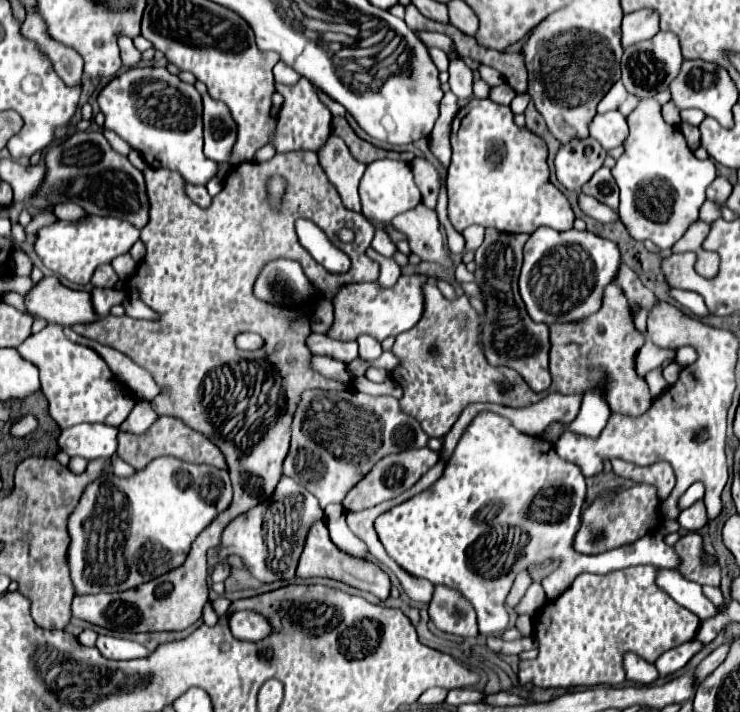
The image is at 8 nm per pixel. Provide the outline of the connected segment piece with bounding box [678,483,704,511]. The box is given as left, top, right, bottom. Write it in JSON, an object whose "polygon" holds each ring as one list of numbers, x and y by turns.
{"polygon":[[694,483,694,485,690,485,690,487,684,491,684,495,680,495,678,509,682,511,682,509,690,507,694,501,698,501,698,499,702,499,702,497,704,497,704,485,702,485,702,483]]}

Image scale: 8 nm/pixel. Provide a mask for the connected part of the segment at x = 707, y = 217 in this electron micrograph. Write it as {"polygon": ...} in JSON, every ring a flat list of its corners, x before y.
{"polygon":[[706,201,702,207,700,207,700,221,706,221,706,223,712,223,714,219,720,217,720,205,718,203,712,203,712,201]]}

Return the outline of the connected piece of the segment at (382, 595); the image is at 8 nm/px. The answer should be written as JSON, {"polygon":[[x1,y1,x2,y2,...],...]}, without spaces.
{"polygon":[[316,521,308,533,306,539,306,547,302,551,300,563,298,563,298,577,328,577,328,579,336,579,342,581,346,585,352,585,356,589,368,591,372,595,376,595,378,599,386,601,390,595,390,577,370,559,352,559,352,555,344,555,334,543,332,543,328,527,324,521]]}

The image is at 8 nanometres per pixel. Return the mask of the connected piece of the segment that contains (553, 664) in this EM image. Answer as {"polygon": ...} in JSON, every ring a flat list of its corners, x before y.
{"polygon":[[652,565,628,567,624,571,612,571,608,575,578,575,566,593,536,613,536,637,540,639,540,653,532,661,520,661,520,683,526,685,528,681,534,681,536,687,620,685,626,679,622,669,624,651,634,651,648,663,654,663,664,651,694,639,700,627,700,619,696,619,692,611,680,607,672,597,668,597,668,593,654,583,654,577,656,567]]}

